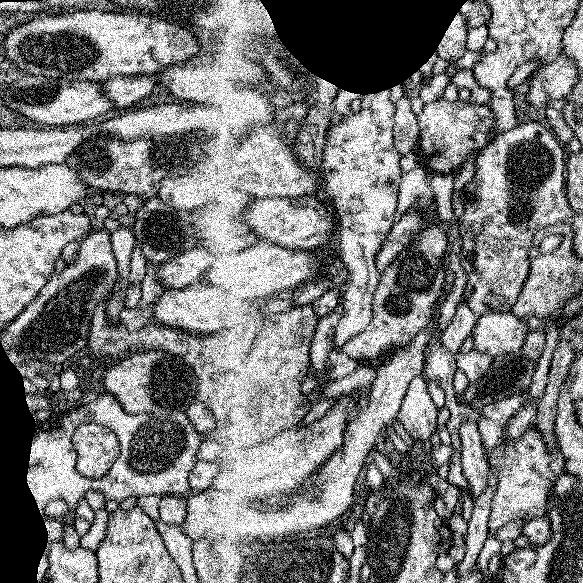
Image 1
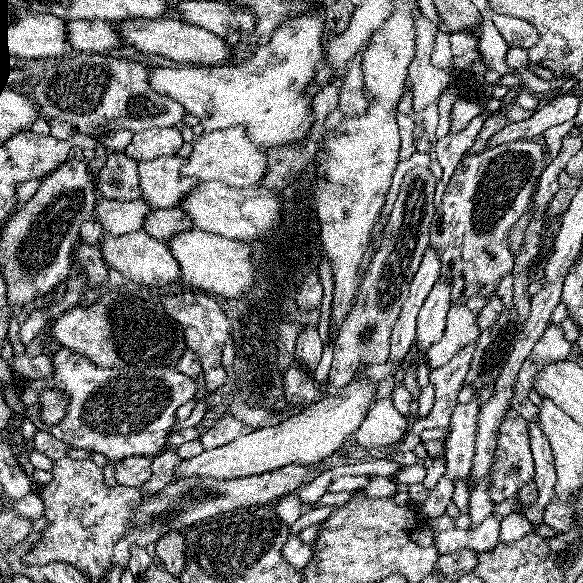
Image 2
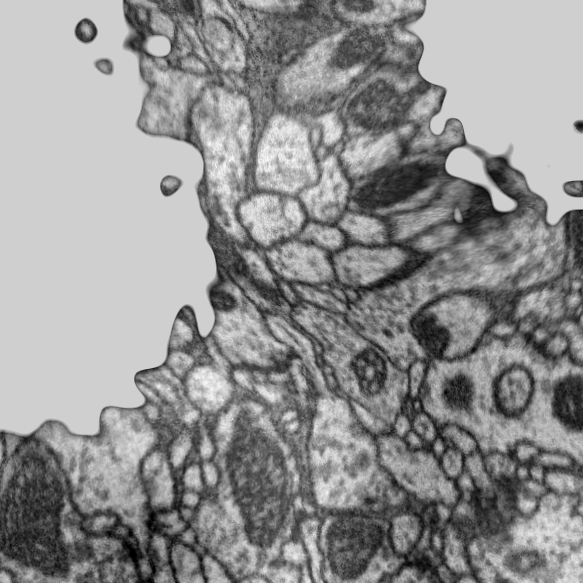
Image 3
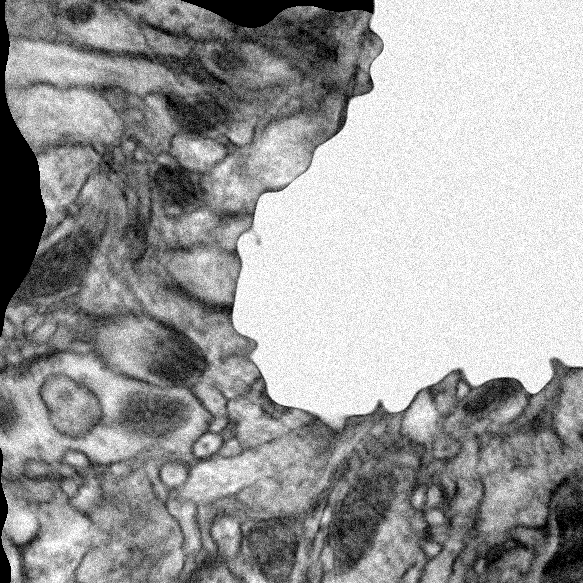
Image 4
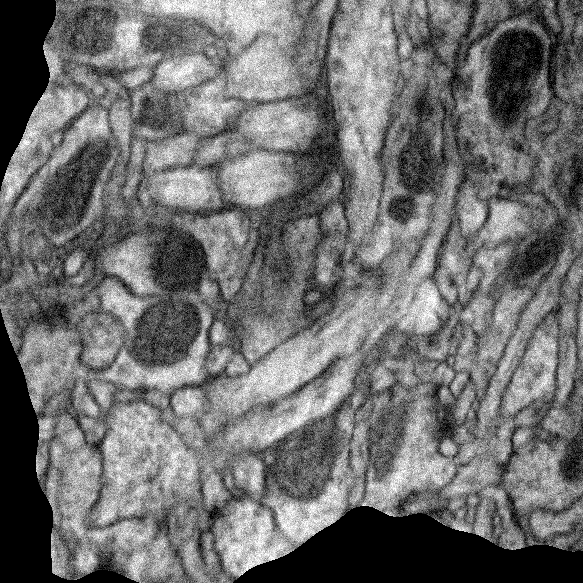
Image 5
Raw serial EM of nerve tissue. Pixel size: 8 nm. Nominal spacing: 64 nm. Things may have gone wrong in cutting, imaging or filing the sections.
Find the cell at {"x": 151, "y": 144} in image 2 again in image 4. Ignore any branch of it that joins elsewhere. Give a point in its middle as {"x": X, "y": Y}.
{"x": 197, "y": 155}

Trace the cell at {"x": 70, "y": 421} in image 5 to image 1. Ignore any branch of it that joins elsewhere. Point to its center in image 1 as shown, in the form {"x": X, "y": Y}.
{"x": 71, "y": 539}

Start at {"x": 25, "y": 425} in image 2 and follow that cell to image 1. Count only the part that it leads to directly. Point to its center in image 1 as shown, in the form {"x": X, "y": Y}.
{"x": 83, "y": 510}

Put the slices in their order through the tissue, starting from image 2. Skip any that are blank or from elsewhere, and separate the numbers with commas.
2, 5, 1, 4, 3

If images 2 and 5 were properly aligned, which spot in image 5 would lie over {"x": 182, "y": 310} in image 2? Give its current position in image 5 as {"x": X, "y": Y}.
{"x": 207, "y": 230}

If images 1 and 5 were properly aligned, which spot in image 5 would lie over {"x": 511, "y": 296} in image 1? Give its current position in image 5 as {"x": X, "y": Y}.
{"x": 516, "y": 182}

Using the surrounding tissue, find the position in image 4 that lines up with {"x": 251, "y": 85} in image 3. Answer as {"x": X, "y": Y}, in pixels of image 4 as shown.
{"x": 350, "y": 82}

